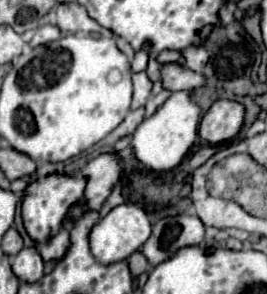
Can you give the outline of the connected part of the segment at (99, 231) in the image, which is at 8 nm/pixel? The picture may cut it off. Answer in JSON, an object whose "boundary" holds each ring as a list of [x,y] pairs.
{"boundary":[[[124,203],[114,207],[104,219],[98,221],[98,225],[94,225],[90,233],[90,249],[96,261],[102,265],[126,261],[132,253],[136,253],[144,245],[144,241],[148,241],[150,233],[152,233],[152,225],[148,221],[146,211],[134,203]]]}

